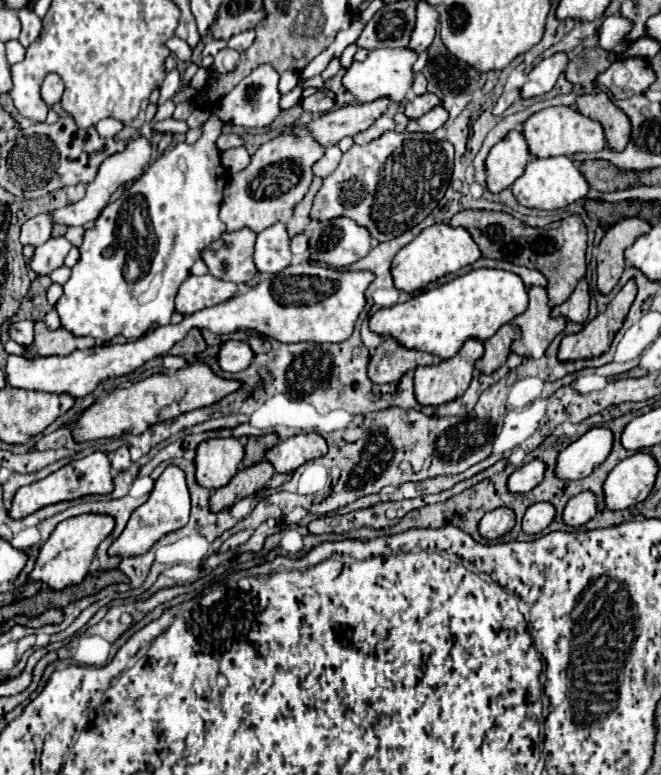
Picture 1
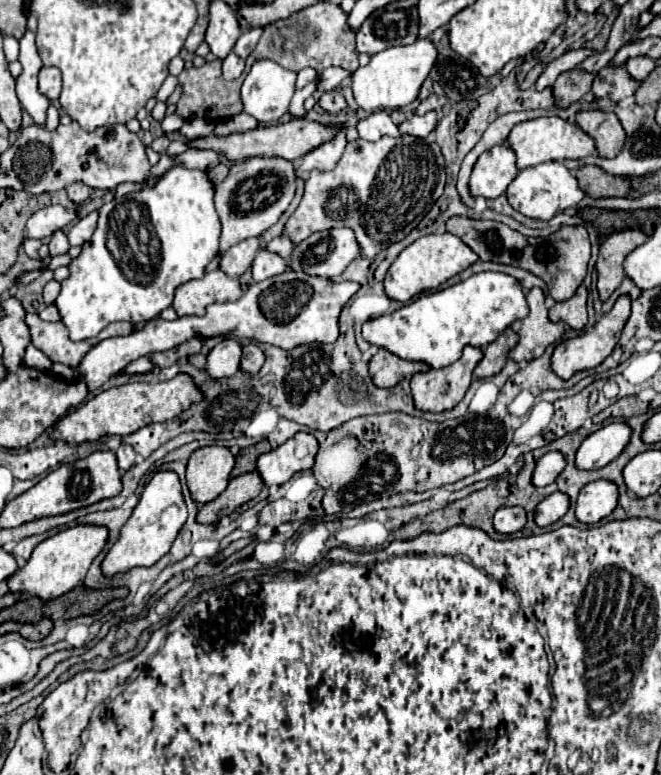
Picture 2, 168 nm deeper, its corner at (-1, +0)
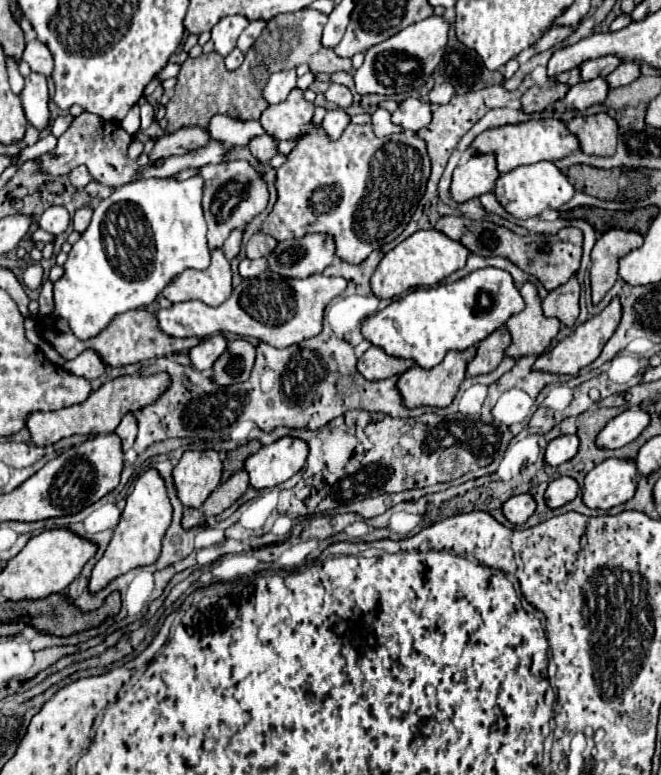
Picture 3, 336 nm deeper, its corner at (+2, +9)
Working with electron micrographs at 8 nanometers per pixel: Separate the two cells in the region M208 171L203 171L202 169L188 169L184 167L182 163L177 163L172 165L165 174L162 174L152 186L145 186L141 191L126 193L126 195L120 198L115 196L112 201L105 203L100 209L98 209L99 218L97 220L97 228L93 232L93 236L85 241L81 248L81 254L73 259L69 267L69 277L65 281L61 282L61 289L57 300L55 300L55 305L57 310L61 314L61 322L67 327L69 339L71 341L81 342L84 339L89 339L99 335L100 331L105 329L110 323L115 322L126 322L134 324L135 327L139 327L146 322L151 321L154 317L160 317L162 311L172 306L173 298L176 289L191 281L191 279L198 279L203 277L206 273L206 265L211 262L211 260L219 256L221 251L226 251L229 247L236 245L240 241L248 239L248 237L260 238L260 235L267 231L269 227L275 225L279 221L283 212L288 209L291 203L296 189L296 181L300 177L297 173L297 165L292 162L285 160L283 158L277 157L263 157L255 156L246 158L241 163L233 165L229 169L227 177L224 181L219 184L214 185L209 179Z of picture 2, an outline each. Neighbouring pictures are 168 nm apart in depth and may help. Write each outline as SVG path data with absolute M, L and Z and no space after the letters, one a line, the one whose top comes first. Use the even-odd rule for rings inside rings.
M255 156L233 165L214 191L214 207L222 226L220 250L226 251L248 237L260 238L275 225L295 195L298 177L297 165L283 158Z
M177 163L176 165L172 165L165 174L162 174L154 185L145 186L141 191L126 193L122 198L115 196L112 201L105 203L105 205L98 209L99 218L96 224L97 228L93 232L93 236L80 247L82 250L81 254L76 259L73 259L68 266L70 271L69 277L61 282L60 292L57 300L55 300L57 310L61 314L60 321L67 327L71 341L81 342L84 339L96 337L110 323L126 322L134 324L135 327L139 327L151 321L154 317L160 317L162 311L172 306L175 291L179 286L187 283L187 281L191 281L191 279L203 277L204 273L206 273L206 265L214 257L219 256L221 252L220 234L222 228L217 210L214 207L214 191L216 185L211 183L207 172L202 169L188 169L182 163Z

